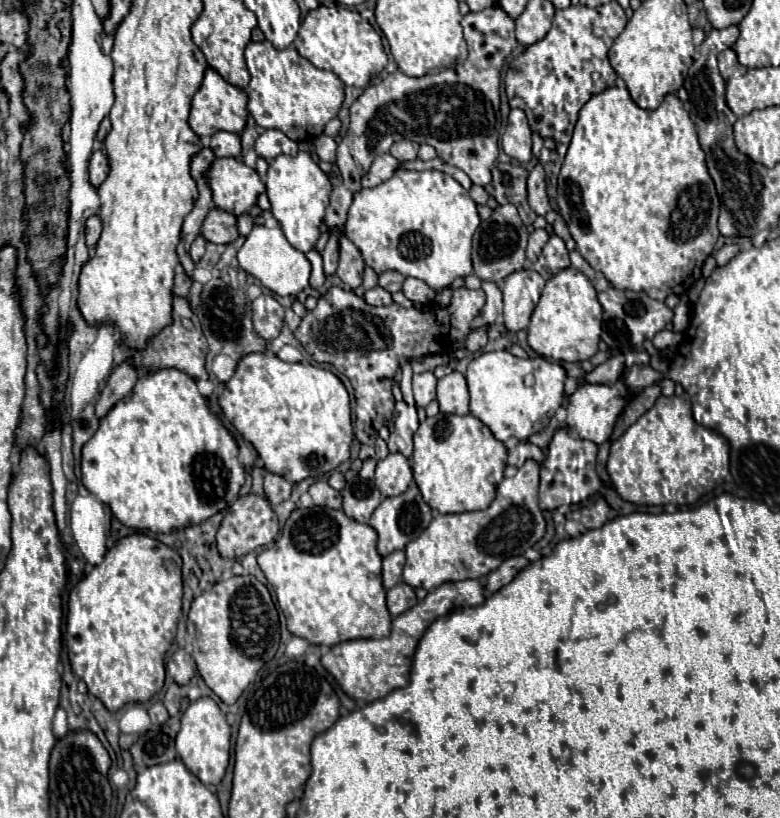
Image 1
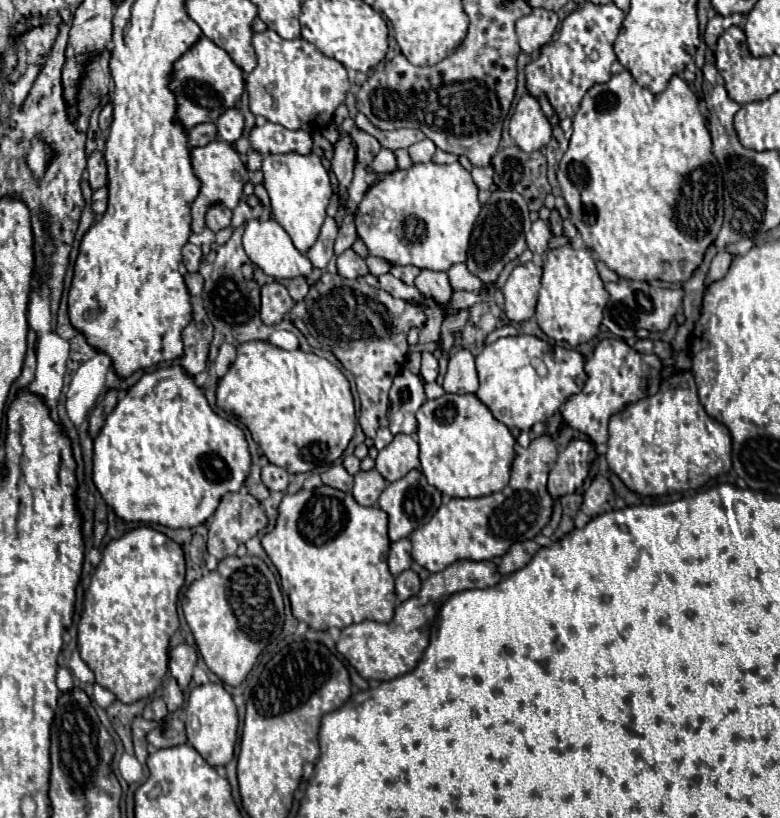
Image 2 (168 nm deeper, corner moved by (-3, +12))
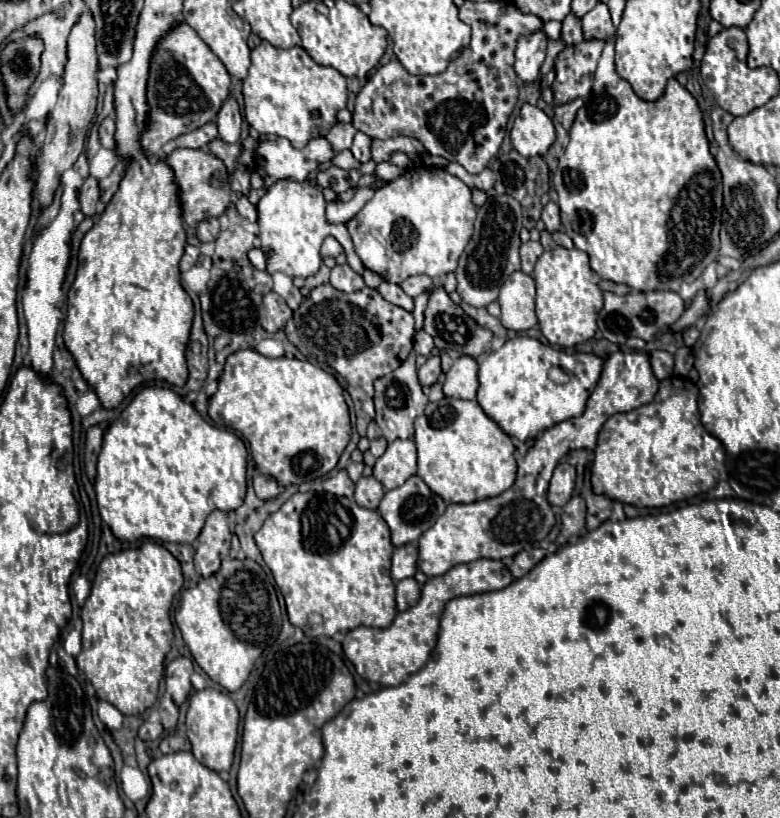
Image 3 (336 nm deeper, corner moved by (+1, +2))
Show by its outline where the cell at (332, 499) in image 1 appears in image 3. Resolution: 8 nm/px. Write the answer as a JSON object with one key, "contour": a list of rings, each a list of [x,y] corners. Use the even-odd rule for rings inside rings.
{"contour":[[[338,470],[334,476],[326,478],[326,480],[322,482],[322,486],[324,486],[326,492],[330,492],[330,494],[334,494],[334,496],[352,498],[352,494],[354,494],[354,482],[348,478],[346,470]]]}

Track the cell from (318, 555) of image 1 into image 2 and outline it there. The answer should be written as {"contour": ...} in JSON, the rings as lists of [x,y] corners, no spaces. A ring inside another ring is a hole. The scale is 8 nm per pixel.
{"contour":[[[320,486],[314,490],[298,490],[296,494],[286,494],[284,500],[278,506],[278,518],[276,518],[276,526],[272,532],[266,532],[262,538],[262,548],[266,550],[268,558],[272,560],[272,564],[276,566],[278,574],[280,574],[280,584],[282,590],[288,594],[290,604],[292,604],[292,614],[298,620],[304,620],[312,630],[328,630],[332,626],[336,628],[346,628],[354,622],[362,622],[362,620],[374,620],[374,622],[390,622],[394,616],[394,608],[398,604],[396,600],[396,592],[394,592],[394,576],[388,570],[388,550],[390,550],[390,538],[388,538],[388,514],[380,508],[366,508],[360,506],[352,494],[330,488],[330,486]]]}

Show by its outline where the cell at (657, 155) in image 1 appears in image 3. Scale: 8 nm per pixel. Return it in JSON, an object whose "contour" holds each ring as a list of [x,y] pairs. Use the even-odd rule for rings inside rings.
{"contour":[[[672,78],[668,82],[664,96],[654,100],[654,102],[646,102],[646,100],[638,98],[626,80],[620,80],[616,86],[606,88],[600,94],[592,94],[576,114],[576,120],[574,120],[572,130],[570,130],[570,142],[564,150],[564,156],[558,162],[558,170],[552,176],[552,184],[558,192],[558,206],[560,206],[564,232],[572,238],[572,242],[578,250],[582,250],[590,256],[590,268],[602,280],[628,284],[630,288],[634,288],[638,292],[652,292],[652,290],[678,292],[684,282],[688,282],[688,284],[694,282],[704,272],[704,268],[718,258],[718,248],[720,248],[718,232],[720,232],[720,216],[722,216],[720,170],[718,170],[714,156],[710,154],[710,148],[708,148],[708,140],[704,134],[704,122],[702,122],[698,102],[694,100],[694,96],[684,86],[678,84],[676,78]]]}

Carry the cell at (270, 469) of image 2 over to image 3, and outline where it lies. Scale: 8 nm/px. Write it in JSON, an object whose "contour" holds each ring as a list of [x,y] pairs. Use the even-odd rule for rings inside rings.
{"contour":[[[256,476],[254,478],[254,490],[256,490],[256,496],[260,500],[270,500],[270,498],[276,498],[280,488],[278,488],[278,482],[272,478],[272,476]]]}

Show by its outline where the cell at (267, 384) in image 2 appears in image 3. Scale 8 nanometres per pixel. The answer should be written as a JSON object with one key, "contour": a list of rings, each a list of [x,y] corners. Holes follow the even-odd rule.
{"contour":[[[238,350],[228,356],[216,394],[210,398],[208,414],[216,426],[240,432],[252,450],[256,468],[262,474],[274,476],[280,486],[302,484],[326,476],[336,464],[346,444],[350,442],[351,422],[346,400],[338,380],[308,360],[296,358],[266,358],[256,350]]]}

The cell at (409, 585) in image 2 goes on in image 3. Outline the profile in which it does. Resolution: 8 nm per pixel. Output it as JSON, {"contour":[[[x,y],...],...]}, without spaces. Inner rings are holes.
{"contour":[[[414,578],[396,582],[396,604],[398,604],[400,612],[414,606],[418,602],[418,598],[420,598],[420,586]]]}

